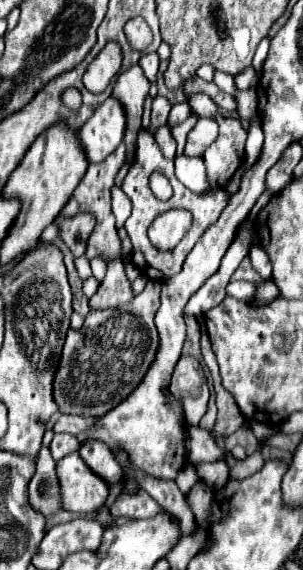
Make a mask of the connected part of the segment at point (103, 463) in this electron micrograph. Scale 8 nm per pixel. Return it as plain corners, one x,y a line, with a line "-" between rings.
90,441
88,445
82,445
80,457
90,467
92,473
96,473
102,481
106,481
108,487
112,487
120,481
122,467
118,465
118,461
110,453
110,449
106,449
106,445
100,445
100,441

